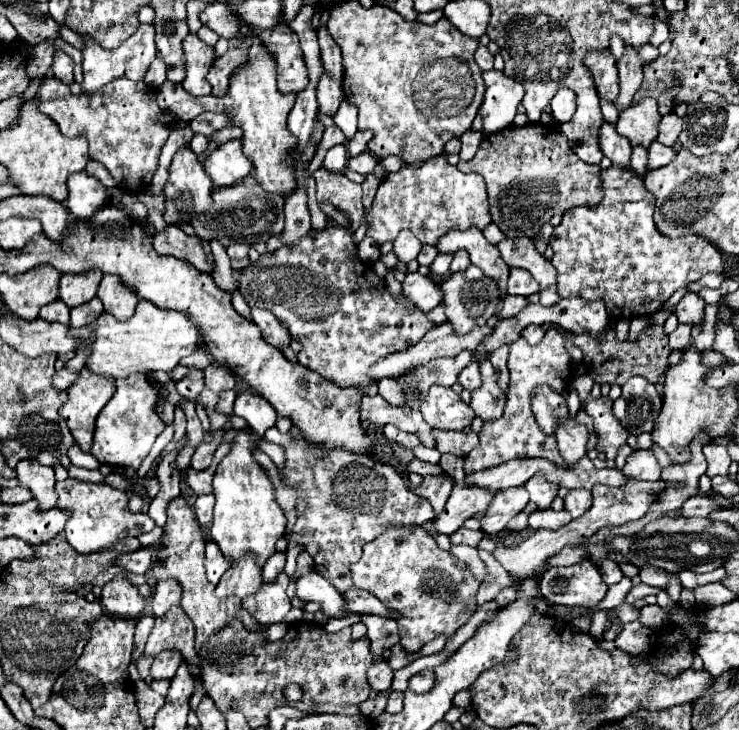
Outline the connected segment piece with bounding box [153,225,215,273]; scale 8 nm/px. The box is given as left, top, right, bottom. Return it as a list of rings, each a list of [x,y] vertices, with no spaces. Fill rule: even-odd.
[[[169,225],[163,231],[155,231],[153,249],[161,255],[173,255],[181,261],[191,263],[195,269],[203,273],[213,273],[215,265],[211,265],[203,253],[203,247],[197,237],[183,233],[179,227]]]

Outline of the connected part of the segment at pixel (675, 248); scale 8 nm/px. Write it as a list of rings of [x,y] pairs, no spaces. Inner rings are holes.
[[[609,167],[601,171],[601,191],[603,199],[597,205],[577,205],[563,213],[561,225],[553,231],[549,245],[555,255],[551,259],[557,269],[557,293],[559,297],[581,295],[587,301],[603,299],[607,311],[615,319],[631,319],[639,315],[651,315],[661,309],[661,305],[687,283],[701,279],[705,273],[723,273],[723,257],[715,245],[703,237],[683,235],[677,239],[665,237],[657,231],[653,221],[655,201],[645,189],[643,179],[627,167]]]

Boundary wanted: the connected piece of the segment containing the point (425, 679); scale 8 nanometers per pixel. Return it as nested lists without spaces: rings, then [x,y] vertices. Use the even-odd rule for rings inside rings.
[[[421,671],[409,679],[409,691],[413,693],[425,693],[433,687],[433,671]]]

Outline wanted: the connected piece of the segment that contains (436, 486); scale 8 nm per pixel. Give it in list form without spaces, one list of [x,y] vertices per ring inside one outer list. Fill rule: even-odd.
[[[403,473],[402,476],[410,490],[430,501],[436,515],[444,510],[446,501],[453,488],[453,480],[449,475],[444,477],[426,476],[418,487],[411,486],[407,474]]]

